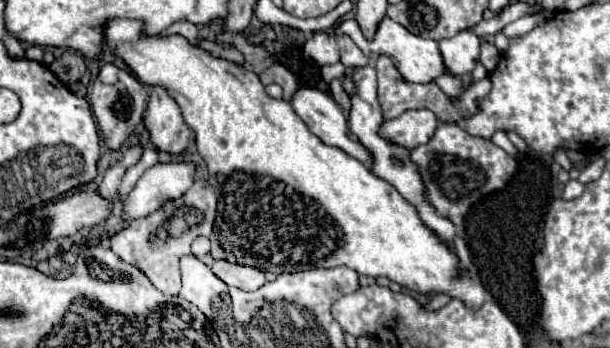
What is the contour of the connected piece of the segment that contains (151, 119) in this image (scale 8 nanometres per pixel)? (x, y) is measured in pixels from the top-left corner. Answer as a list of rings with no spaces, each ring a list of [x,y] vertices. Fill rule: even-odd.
[[[152,87],[144,123],[150,133],[150,141],[158,151],[170,155],[180,155],[186,151],[192,129],[186,125],[178,103],[164,87]]]

